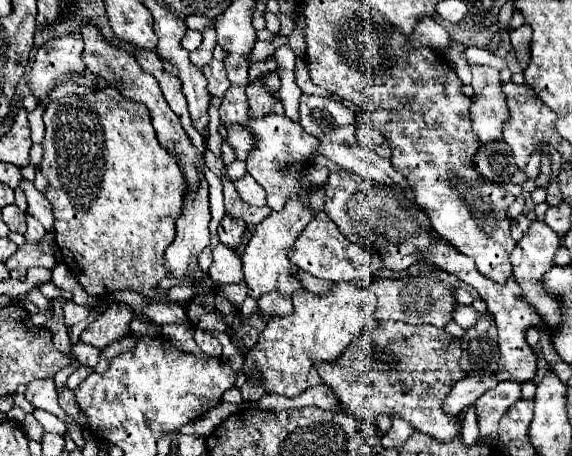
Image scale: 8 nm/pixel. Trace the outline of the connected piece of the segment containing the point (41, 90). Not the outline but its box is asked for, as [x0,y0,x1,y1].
[30,35,86,103]

